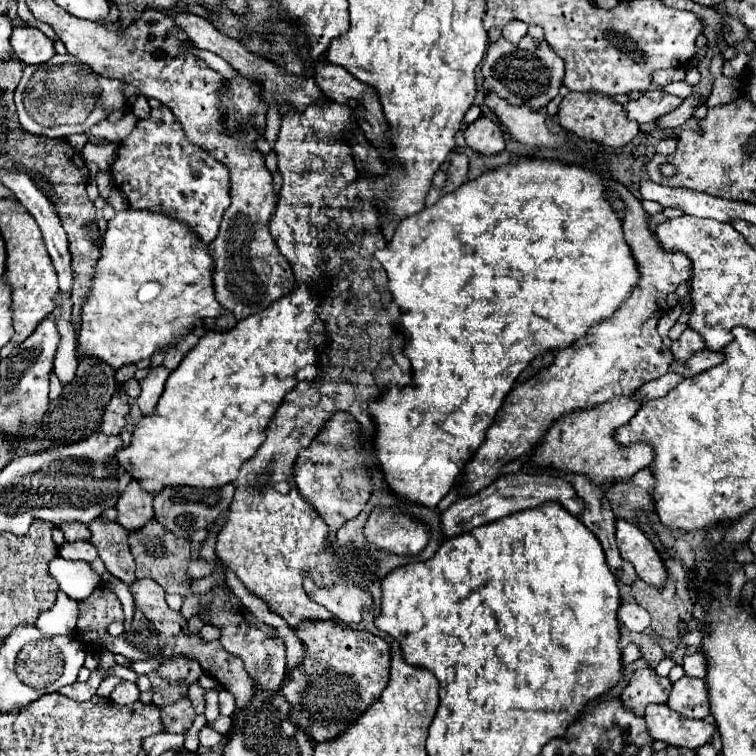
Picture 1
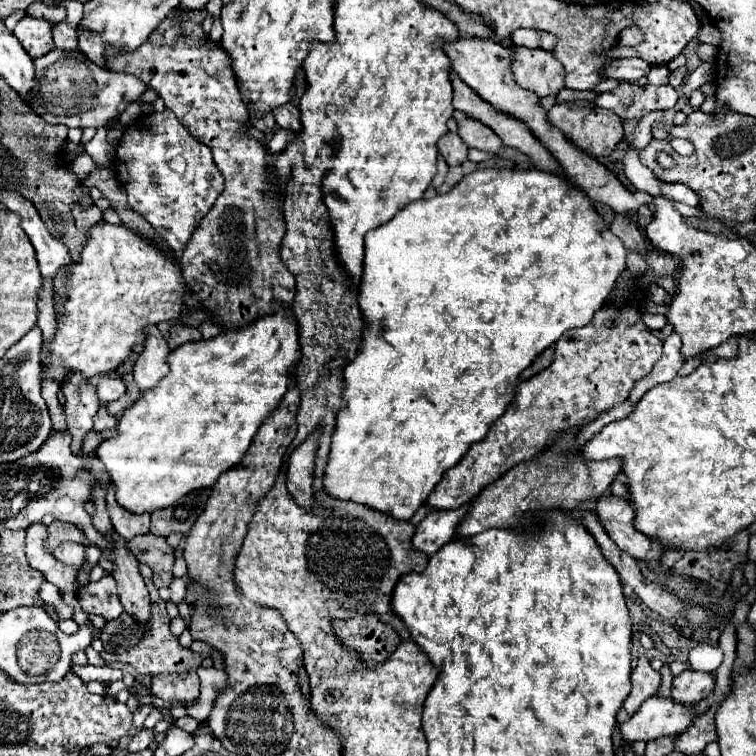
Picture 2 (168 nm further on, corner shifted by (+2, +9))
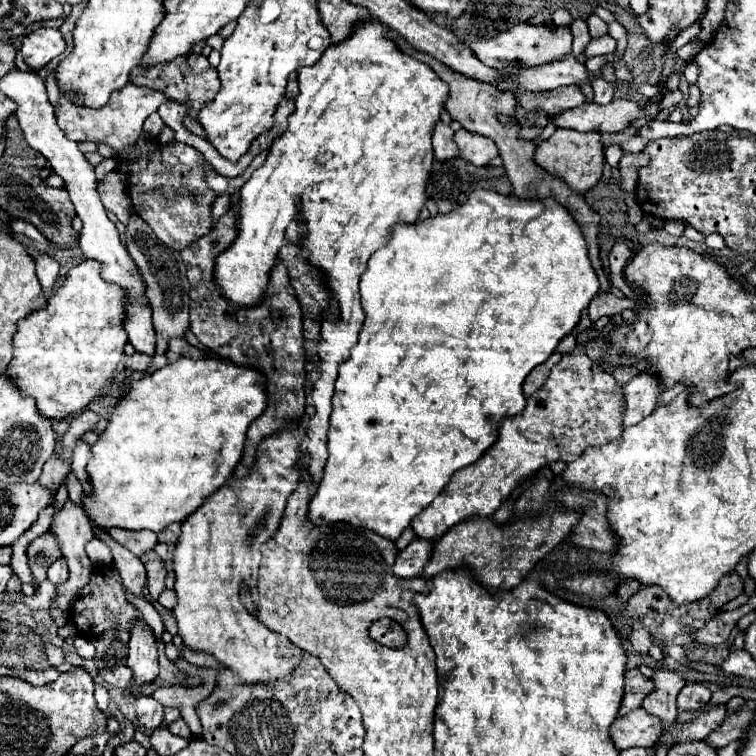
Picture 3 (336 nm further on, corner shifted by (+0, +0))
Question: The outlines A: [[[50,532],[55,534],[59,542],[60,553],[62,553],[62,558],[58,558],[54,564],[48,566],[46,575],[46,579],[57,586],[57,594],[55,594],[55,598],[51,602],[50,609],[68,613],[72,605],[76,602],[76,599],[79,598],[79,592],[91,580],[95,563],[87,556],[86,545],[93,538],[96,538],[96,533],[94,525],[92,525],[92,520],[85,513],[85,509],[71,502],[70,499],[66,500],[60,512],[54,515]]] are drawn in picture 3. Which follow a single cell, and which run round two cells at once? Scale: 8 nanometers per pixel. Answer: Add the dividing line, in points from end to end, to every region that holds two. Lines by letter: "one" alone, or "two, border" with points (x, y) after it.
A: two, border (62, 557), (66, 563), (68, 575), (64, 581), (56, 585)

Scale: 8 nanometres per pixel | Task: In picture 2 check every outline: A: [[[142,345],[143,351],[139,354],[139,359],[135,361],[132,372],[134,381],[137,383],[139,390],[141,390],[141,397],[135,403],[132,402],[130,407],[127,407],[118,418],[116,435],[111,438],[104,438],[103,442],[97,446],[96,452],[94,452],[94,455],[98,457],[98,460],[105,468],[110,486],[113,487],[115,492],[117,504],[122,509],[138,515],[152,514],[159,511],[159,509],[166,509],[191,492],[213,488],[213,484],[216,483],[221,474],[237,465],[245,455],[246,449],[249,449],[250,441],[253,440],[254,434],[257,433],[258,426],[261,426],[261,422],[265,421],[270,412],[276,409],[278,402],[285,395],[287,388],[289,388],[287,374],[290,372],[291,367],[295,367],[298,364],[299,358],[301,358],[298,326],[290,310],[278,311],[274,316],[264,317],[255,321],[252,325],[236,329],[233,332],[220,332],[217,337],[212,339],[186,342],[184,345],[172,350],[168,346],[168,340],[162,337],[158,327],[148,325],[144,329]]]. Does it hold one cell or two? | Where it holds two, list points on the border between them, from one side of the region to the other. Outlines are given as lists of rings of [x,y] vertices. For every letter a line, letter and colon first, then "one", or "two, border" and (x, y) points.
A: two, border (170, 350), (165, 357), (168, 365), (166, 373), (151, 388), (141, 392)

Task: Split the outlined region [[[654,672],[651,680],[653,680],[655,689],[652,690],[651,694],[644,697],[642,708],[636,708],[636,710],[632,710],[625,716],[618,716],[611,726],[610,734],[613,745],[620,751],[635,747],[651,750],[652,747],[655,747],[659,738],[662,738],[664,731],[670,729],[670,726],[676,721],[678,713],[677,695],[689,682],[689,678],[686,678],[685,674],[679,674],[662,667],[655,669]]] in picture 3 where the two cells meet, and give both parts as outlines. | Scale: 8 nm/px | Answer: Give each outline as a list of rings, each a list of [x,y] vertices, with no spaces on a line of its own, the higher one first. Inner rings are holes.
[[[665,668],[655,669],[652,675],[655,689],[651,694],[646,695],[643,700],[642,708],[648,714],[659,717],[663,721],[664,729],[670,729],[676,721],[678,706],[676,706],[677,695],[689,682],[685,674],[679,674]]]
[[[636,708],[613,722],[610,734],[613,745],[620,751],[635,747],[651,750],[664,734],[664,724],[659,717],[648,714],[644,708]]]

